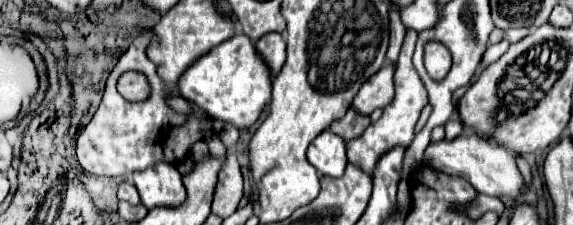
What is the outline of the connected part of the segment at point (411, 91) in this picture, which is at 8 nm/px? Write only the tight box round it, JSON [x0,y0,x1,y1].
[347,29,427,177]

